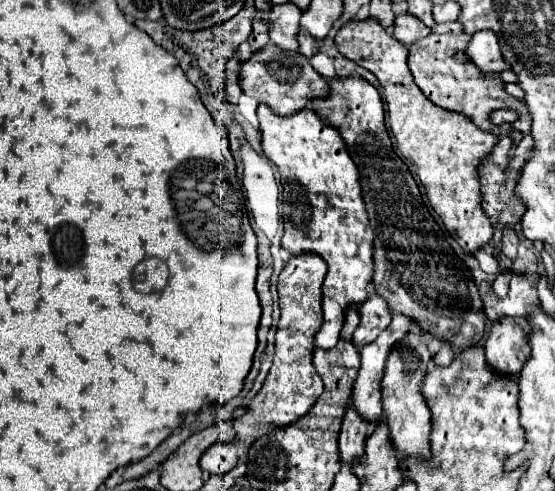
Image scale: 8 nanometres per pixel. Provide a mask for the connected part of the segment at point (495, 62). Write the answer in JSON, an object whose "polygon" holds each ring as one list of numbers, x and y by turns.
{"polygon":[[477,31,471,37,467,55,485,73,501,73,505,69,511,69,511,65,505,65,505,59,501,55,501,49,493,31]]}

